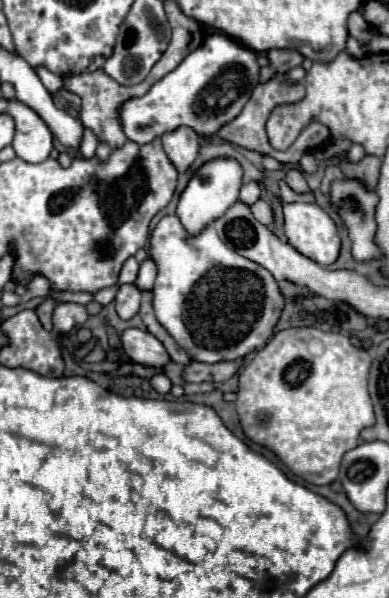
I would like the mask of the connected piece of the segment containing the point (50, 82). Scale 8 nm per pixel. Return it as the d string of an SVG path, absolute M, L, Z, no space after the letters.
M34 67L34 71L36 71L36 75L40 77L40 81L44 81L44 87L48 89L48 91L58 91L58 89L62 89L62 79L60 79L60 75L54 75L54 73L50 73L48 69L44 69L44 67Z

